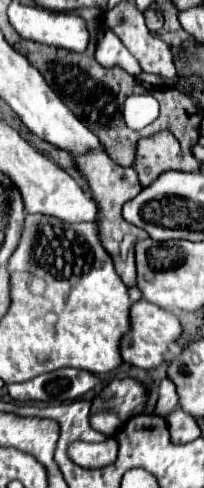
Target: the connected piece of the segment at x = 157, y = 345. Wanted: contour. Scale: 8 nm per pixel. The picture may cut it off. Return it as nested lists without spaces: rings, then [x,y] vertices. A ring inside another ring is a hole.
[[[138,300],[132,304],[130,318],[132,318],[132,330],[128,330],[128,334],[124,334],[124,338],[128,338],[128,346],[122,348],[124,362],[132,364],[136,368],[160,366],[164,362],[164,354],[168,352],[168,344],[174,342],[182,332],[178,318],[146,300]]]

